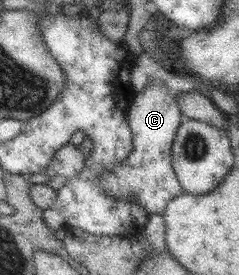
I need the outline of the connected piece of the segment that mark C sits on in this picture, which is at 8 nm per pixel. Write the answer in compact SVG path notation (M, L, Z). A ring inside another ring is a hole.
M163 81L148 82L142 91L129 97L127 122L132 132L131 142L133 143L133 148L121 163L113 165L112 169L105 171L103 175L99 175L99 186L105 191L106 195L116 199L132 198L140 206L144 207L149 214L162 215L166 204L173 197L183 193L183 189L179 186L176 174L172 169L170 159L171 145L180 123L180 117L182 117L178 104L175 102L175 97L171 92Z

